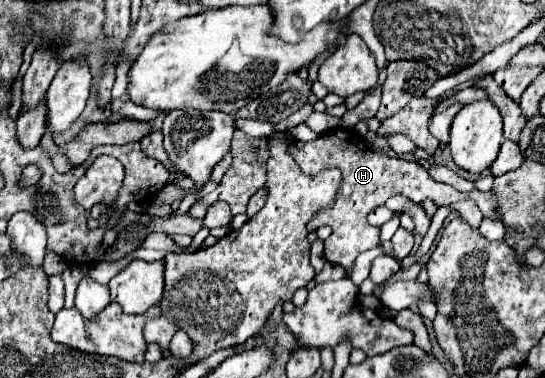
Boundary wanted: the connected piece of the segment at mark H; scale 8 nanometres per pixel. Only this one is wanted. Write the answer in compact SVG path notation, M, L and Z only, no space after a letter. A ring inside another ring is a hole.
M340 128L340 136L338 136L338 130L328 130L310 142L292 140L288 144L288 154L292 154L295 162L305 174L316 174L316 172L320 172L324 168L332 168L332 166L338 166L342 170L342 186L338 190L334 208L326 210L318 218L314 218L307 225L307 229L312 232L324 224L332 228L330 238L324 240L324 258L332 264L334 264L334 258L338 258L338 264L346 270L346 278L350 278L356 256L360 252L376 248L380 244L380 228L370 226L366 216L372 208L382 206L390 196L404 194L416 204L430 198L438 206L448 206L448 204L456 204L462 200L474 200L484 218L500 220L498 200L496 200L494 192L480 192L480 190L458 192L456 188L452 188L448 184L440 184L440 182L432 180L420 164L410 162L410 160L390 158L390 156L384 156L384 154L368 148L368 144L362 140L362 136L356 130Z

